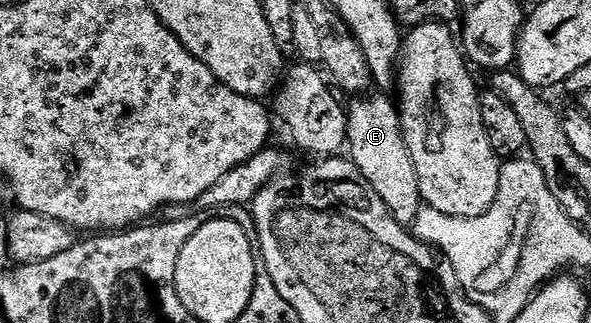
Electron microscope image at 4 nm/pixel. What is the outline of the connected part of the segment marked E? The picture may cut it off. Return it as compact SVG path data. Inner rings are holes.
M362 95L357 98L354 106L349 106L347 119L347 142L348 157L364 175L364 179L380 195L382 202L388 207L388 211L400 224L407 227L413 226L418 218L419 209L423 208L421 189L418 186L416 167L409 157L409 151L405 147L405 139L401 129L401 119L399 117L399 108L393 100L386 97L370 97L371 95Z

